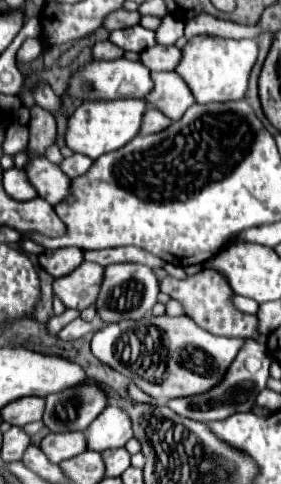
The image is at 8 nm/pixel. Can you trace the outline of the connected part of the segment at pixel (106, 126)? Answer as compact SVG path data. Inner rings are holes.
M117 99L117 101L87 101L81 103L73 115L67 119L67 133L65 133L65 145L73 153L87 155L91 159L97 159L109 151L121 149L127 145L141 127L141 117L145 113L145 101L143 99Z

